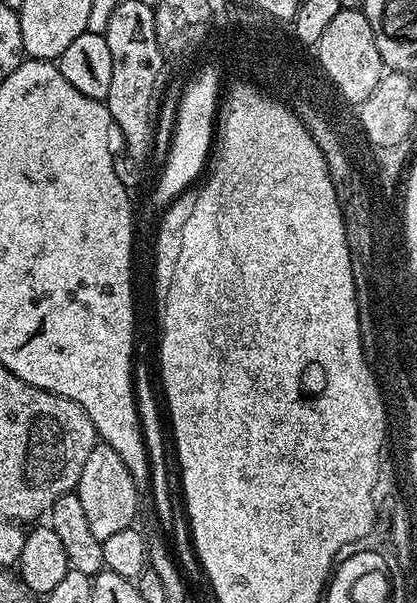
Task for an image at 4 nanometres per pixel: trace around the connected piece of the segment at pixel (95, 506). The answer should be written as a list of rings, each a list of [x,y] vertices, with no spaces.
[[[98,442],[91,454],[87,454],[87,462],[83,462],[83,474],[79,474],[79,482],[75,489],[79,502],[83,502],[83,511],[87,523],[91,526],[91,534],[95,538],[106,540],[118,530],[130,527],[137,516],[137,483],[131,478],[127,466],[123,466],[123,458],[111,450],[111,446]]]

